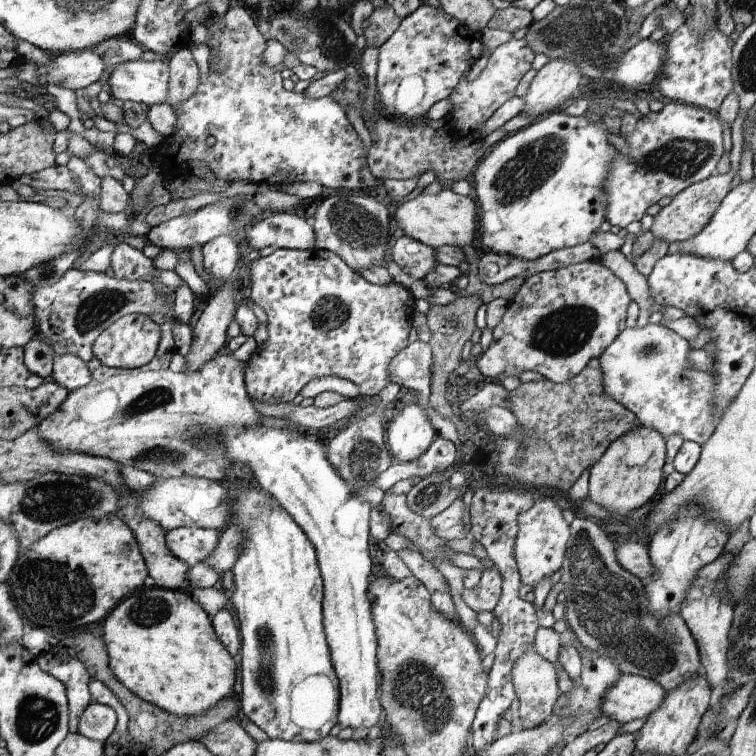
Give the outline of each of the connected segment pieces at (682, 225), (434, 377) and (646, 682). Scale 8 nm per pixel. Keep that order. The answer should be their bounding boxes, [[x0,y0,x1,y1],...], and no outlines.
[[651,109,746,244],[427,296,483,413],[599,673,667,724]]

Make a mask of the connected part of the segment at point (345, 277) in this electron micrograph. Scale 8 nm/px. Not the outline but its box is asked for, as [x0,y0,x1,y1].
[245,248,416,404]

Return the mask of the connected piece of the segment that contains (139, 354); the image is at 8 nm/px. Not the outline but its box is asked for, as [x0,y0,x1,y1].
[92,313,161,372]

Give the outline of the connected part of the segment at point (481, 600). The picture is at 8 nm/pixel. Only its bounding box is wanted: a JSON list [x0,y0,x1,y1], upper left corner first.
[463,564,503,612]

